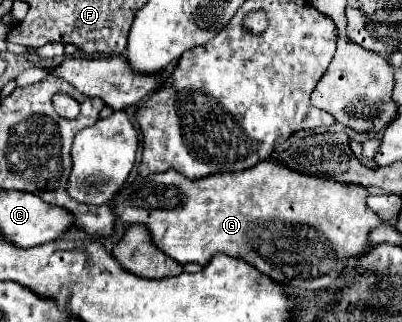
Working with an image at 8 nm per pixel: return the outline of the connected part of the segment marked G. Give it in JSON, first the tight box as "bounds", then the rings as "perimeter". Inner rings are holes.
{"bounds":[113,160,381,290],"perimeter":[[[265,160],[265,162],[259,162],[253,168],[243,170],[243,172],[211,174],[211,176],[205,176],[205,178],[199,178],[199,180],[189,180],[189,178],[181,176],[179,172],[175,172],[175,170],[167,170],[163,174],[153,174],[153,176],[147,176],[147,178],[139,176],[139,178],[133,180],[131,186],[129,184],[123,186],[123,190],[117,194],[117,198],[113,202],[113,214],[115,214],[117,220],[123,222],[125,228],[129,228],[131,224],[143,224],[143,226],[147,226],[149,232],[151,232],[153,244],[157,248],[161,248],[167,256],[175,258],[181,264],[197,262],[197,264],[205,266],[205,264],[211,262],[211,258],[215,254],[223,252],[227,256],[245,260],[247,264],[251,264],[253,268],[257,268],[259,272],[263,272],[265,276],[269,276],[271,280],[287,284],[293,290],[321,290],[321,288],[333,288],[335,286],[335,282],[341,278],[341,272],[347,266],[347,260],[351,256],[361,256],[361,254],[367,252],[367,248],[369,248],[369,232],[381,224],[381,218],[367,206],[367,196],[369,196],[369,190],[365,186],[361,186],[361,184],[341,184],[341,182],[333,182],[333,180],[327,180],[327,178],[299,174],[299,172],[293,172],[293,170],[285,168],[285,166],[281,166],[281,164]]]}

